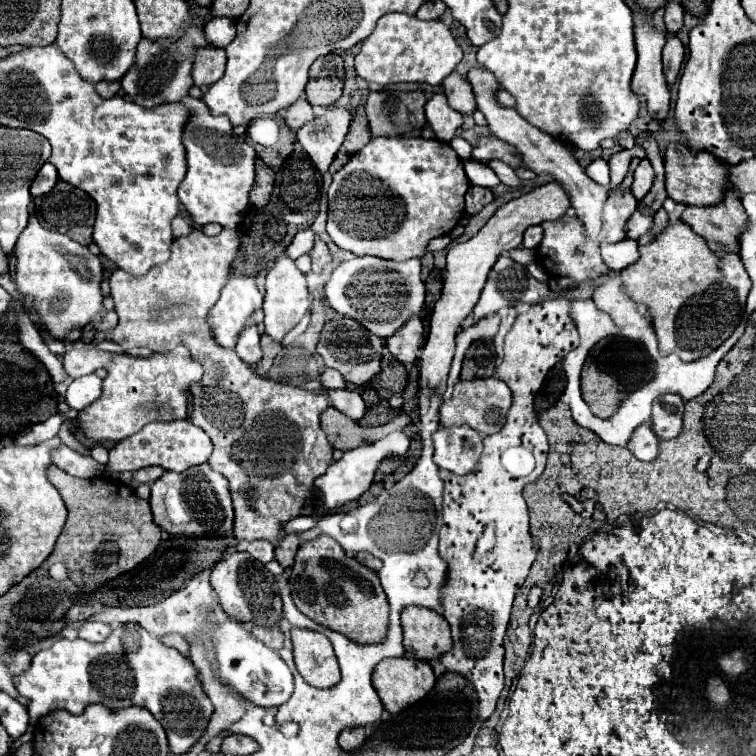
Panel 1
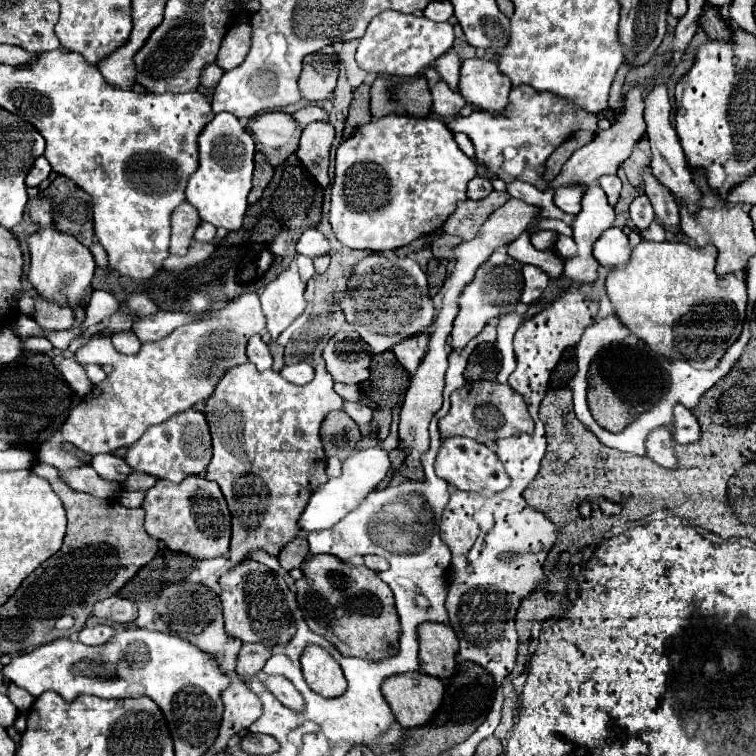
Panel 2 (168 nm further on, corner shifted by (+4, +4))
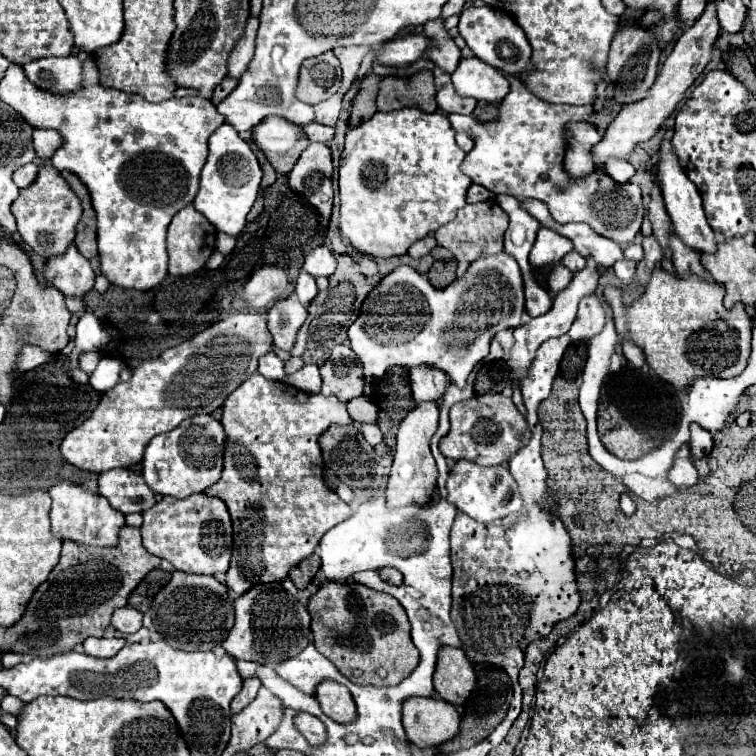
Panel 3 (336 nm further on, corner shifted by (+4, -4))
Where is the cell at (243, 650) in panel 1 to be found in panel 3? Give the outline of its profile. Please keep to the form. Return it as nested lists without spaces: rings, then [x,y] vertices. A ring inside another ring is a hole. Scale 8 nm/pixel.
[[[300,712],[296,716],[296,726],[304,734],[304,738],[308,740],[310,746],[322,746],[324,744],[326,730],[324,730],[324,724],[316,716],[306,714],[306,712]]]

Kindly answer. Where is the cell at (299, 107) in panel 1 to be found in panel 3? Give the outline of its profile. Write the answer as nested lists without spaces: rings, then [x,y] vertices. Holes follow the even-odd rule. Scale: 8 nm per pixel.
[[[312,122],[312,124],[304,126],[304,132],[310,138],[310,142],[324,142],[324,144],[328,144],[334,138],[334,128],[318,124],[318,122]]]

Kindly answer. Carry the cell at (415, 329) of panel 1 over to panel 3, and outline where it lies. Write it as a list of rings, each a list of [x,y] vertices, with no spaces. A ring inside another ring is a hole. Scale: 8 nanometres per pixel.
[[[420,366],[410,370],[410,386],[416,402],[440,402],[448,388],[448,378],[440,370]]]

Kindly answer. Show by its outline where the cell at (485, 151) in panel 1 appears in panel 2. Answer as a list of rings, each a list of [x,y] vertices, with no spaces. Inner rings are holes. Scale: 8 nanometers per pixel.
[[[518,86],[510,92],[510,104],[498,114],[475,111],[469,116],[458,115],[448,128],[466,134],[476,150],[476,160],[484,164],[496,178],[504,182],[522,180],[540,190],[546,190],[542,180],[548,156],[566,140],[574,130],[596,130],[598,120],[594,114],[568,106],[562,98],[546,92],[536,92],[532,86]]]

